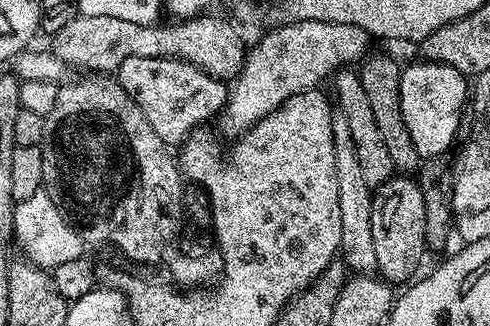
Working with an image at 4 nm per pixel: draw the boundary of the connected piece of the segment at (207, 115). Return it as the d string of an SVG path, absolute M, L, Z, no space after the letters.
M124 58L116 73L118 84L144 110L148 126L160 134L167 146L181 145L205 120L217 117L226 105L228 88L223 81L209 76L186 60L160 58Z

